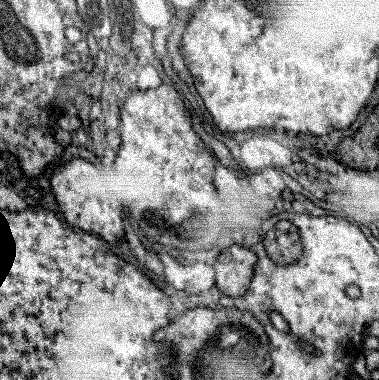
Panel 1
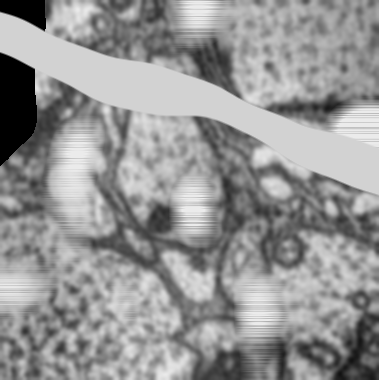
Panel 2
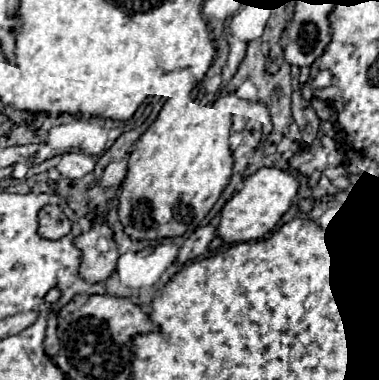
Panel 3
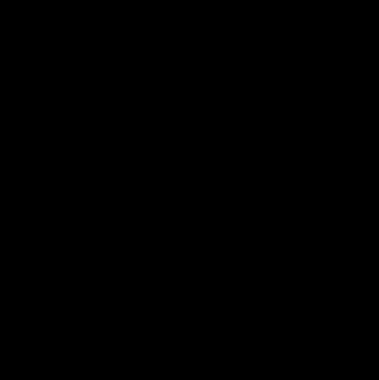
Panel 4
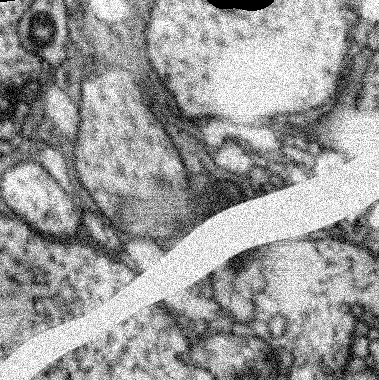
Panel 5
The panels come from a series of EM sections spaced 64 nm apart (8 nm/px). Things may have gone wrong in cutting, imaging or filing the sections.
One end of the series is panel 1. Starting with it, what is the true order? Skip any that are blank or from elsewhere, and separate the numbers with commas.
1, 3, 2, 5

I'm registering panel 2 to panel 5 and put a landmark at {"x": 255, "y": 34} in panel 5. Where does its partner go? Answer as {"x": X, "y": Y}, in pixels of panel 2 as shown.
{"x": 324, "y": 13}

